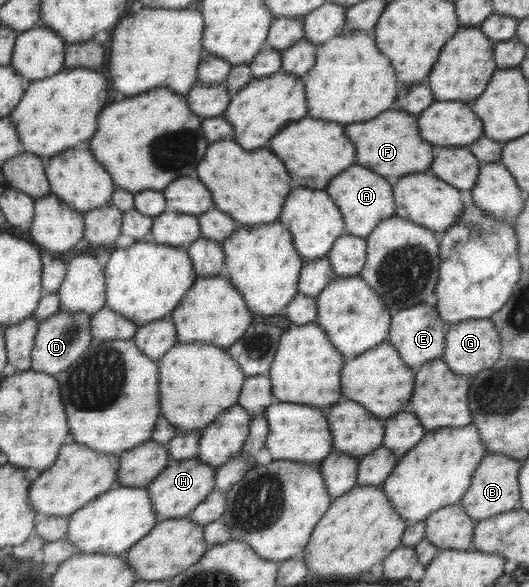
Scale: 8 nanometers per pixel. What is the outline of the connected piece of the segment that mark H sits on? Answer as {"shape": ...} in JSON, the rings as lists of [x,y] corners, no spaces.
{"shape":[[[197,458],[171,460],[167,467],[146,487],[159,522],[187,517],[215,488],[216,467]]]}

